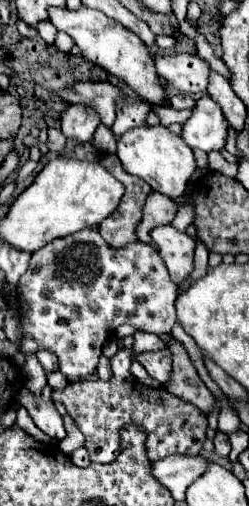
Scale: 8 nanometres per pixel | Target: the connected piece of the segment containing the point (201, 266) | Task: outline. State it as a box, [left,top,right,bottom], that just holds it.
[179,244,209,290]

